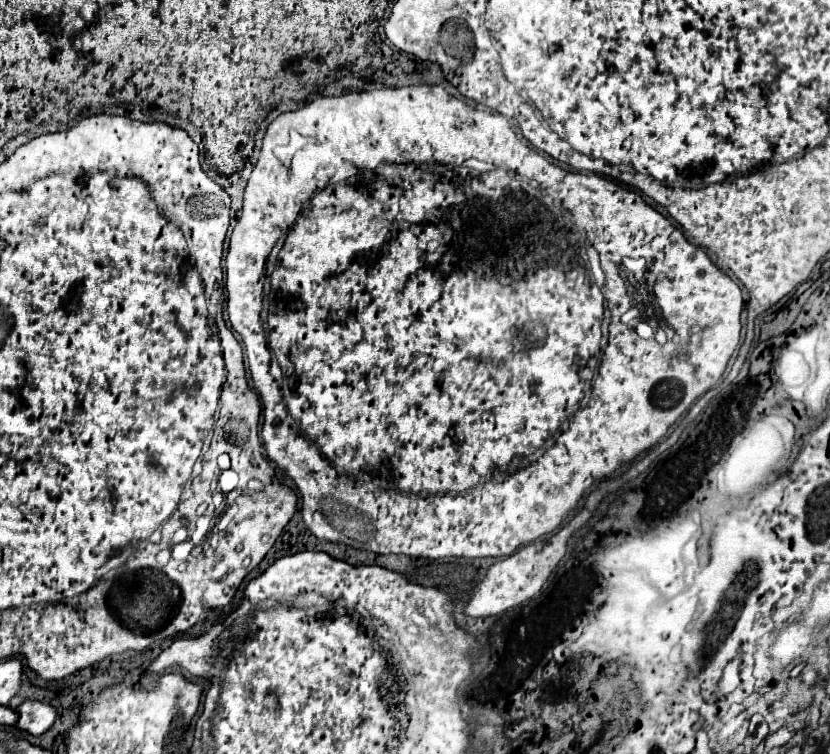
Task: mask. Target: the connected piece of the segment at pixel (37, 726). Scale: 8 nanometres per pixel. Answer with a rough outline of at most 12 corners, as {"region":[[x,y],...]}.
{"region":[[26,700],[16,710],[16,726],[34,736],[58,718],[56,708],[42,700]]}

